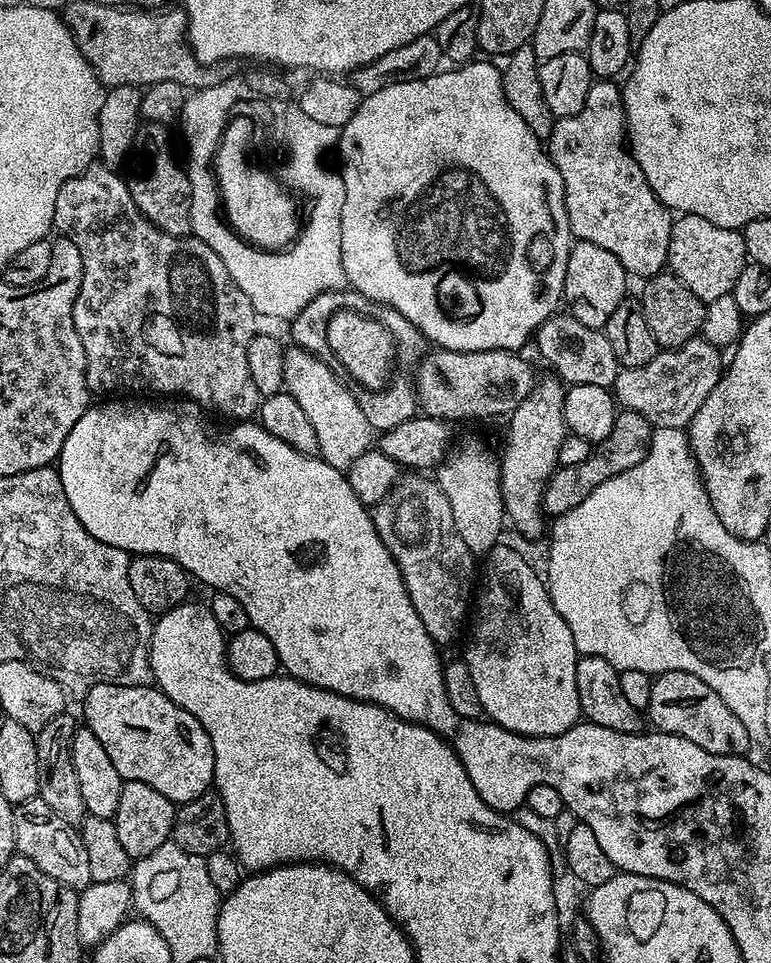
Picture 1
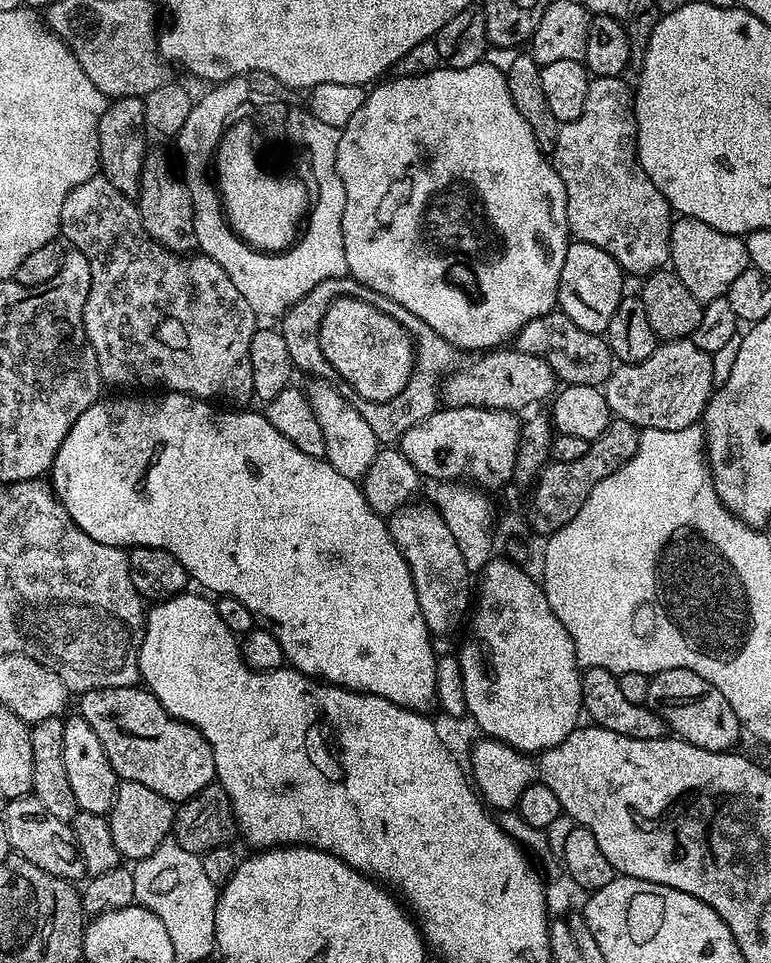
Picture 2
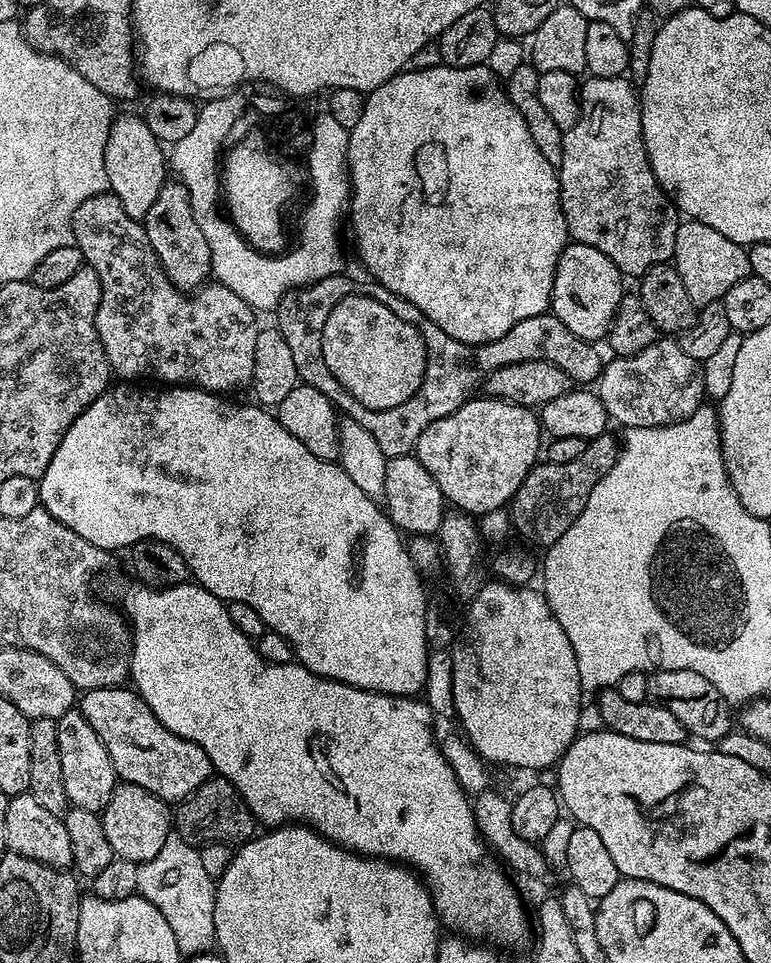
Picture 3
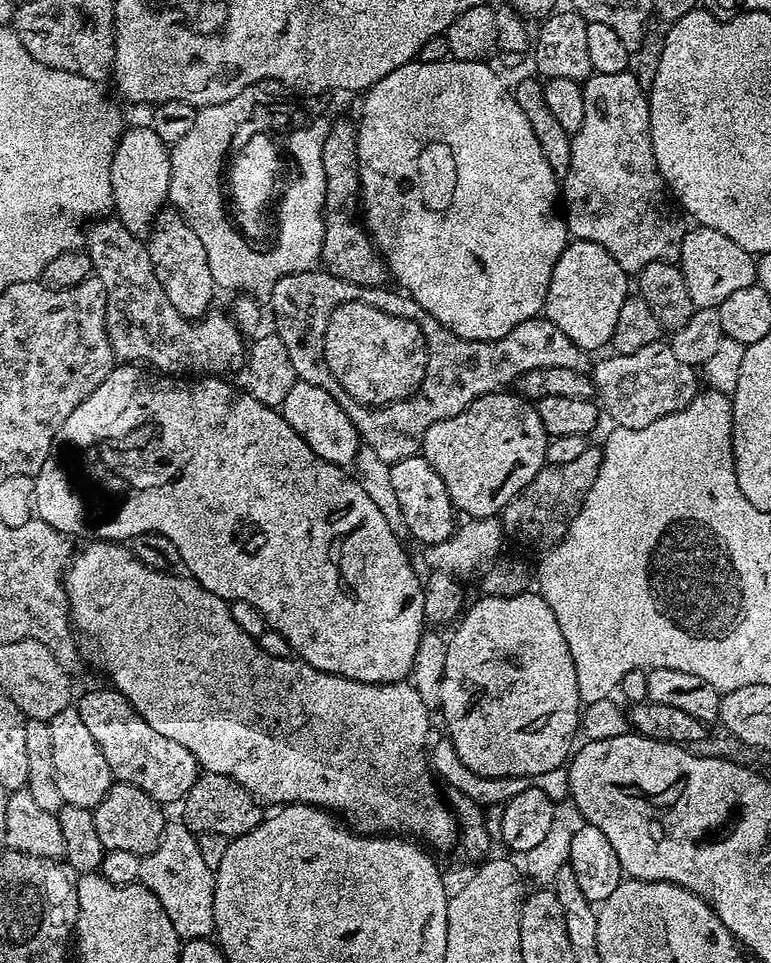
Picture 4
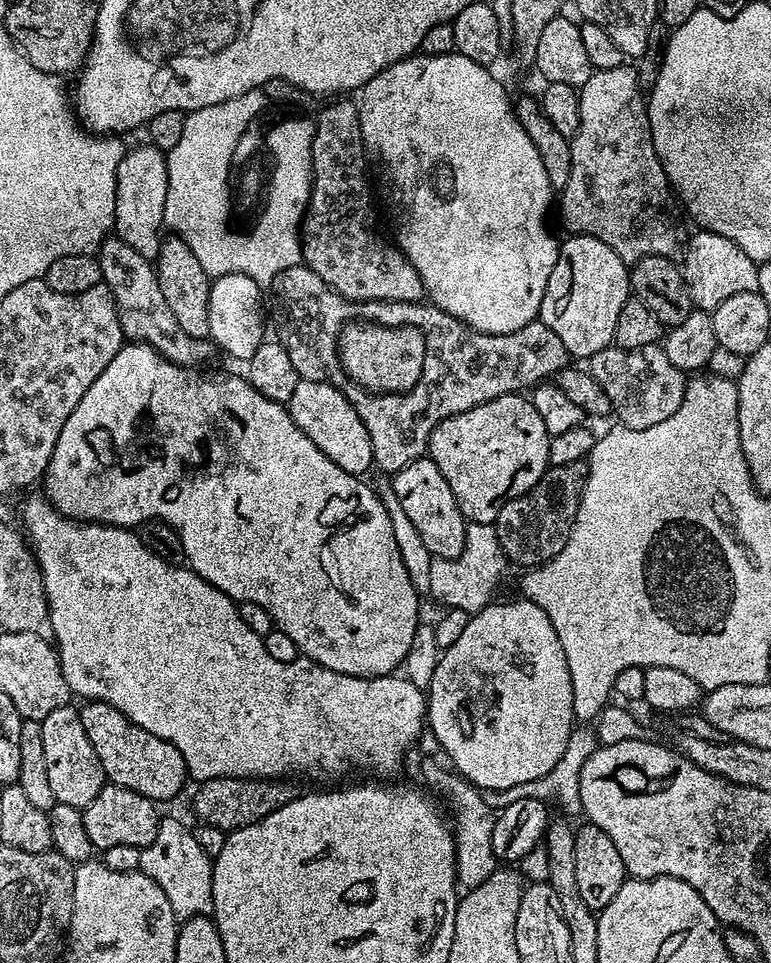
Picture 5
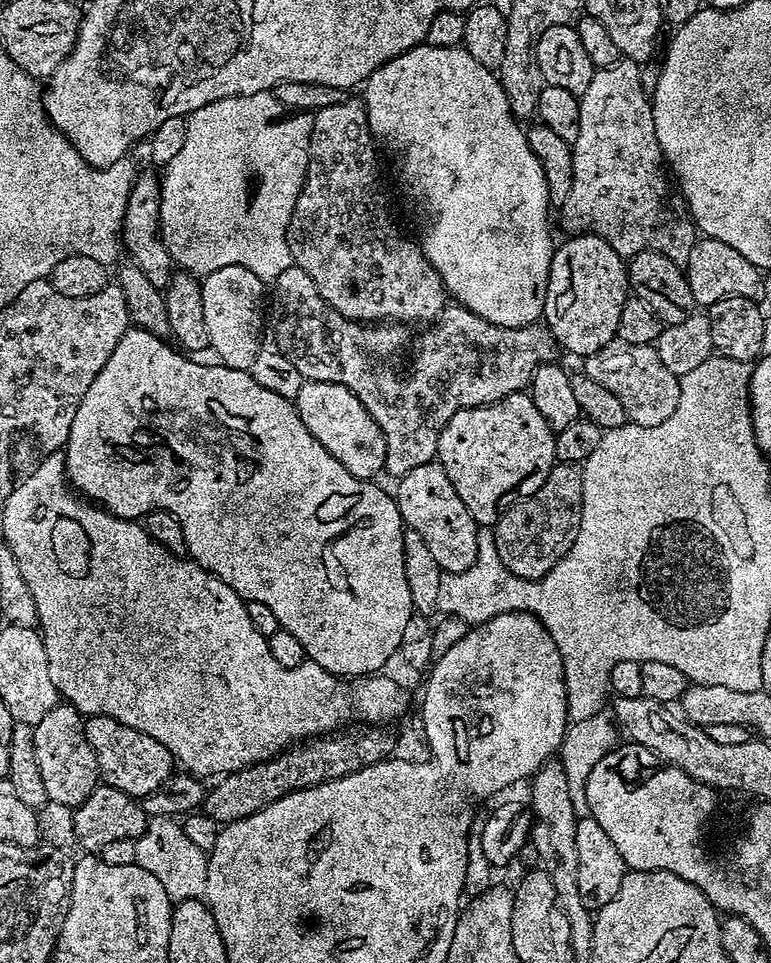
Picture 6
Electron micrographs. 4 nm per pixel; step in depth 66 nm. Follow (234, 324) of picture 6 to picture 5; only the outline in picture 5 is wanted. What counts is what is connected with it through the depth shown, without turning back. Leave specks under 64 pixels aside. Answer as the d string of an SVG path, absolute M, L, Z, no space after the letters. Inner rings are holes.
M226 274L217 276L212 280L212 289L210 290L210 302L208 303L208 336L212 342L224 350L228 356L240 362L246 362L258 350L260 344L265 343L264 336L264 304L266 308L266 296L262 293L262 285L254 282L254 278L246 278L246 274Z

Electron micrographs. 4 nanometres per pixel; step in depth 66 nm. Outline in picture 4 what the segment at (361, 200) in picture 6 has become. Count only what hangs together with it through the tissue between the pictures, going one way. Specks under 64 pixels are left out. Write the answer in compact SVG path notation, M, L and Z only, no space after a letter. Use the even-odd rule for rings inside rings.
M332 120L326 142L322 146L322 166L326 170L326 202L324 203L324 237L322 264L334 276L352 284L374 288L385 283L390 273L375 242L364 227L358 205L362 200L360 170L356 157L357 125L348 120Z

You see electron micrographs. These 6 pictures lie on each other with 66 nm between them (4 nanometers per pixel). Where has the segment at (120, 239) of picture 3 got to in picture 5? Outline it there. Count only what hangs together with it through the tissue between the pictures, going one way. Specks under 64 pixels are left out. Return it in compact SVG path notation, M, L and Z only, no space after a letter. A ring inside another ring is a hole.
M115 238L101 244L98 259L102 282L112 291L125 341L149 344L155 352L183 368L207 365L204 363L214 351L212 340L186 334L186 330L178 326L174 314L170 314L170 306L166 306L166 298L162 298L162 286L158 286L153 261L142 258L138 250Z

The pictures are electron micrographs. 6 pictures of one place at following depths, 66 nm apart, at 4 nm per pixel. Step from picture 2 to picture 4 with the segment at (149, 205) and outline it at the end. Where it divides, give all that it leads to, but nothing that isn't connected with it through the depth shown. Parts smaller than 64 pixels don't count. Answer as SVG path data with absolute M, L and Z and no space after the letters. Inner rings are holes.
M165 206L154 218L146 243L150 262L162 290L166 290L166 298L174 305L174 310L188 320L199 320L205 312L213 307L212 295L218 292L214 278L210 274L210 262L206 259L206 246L198 234L186 222L175 208Z

